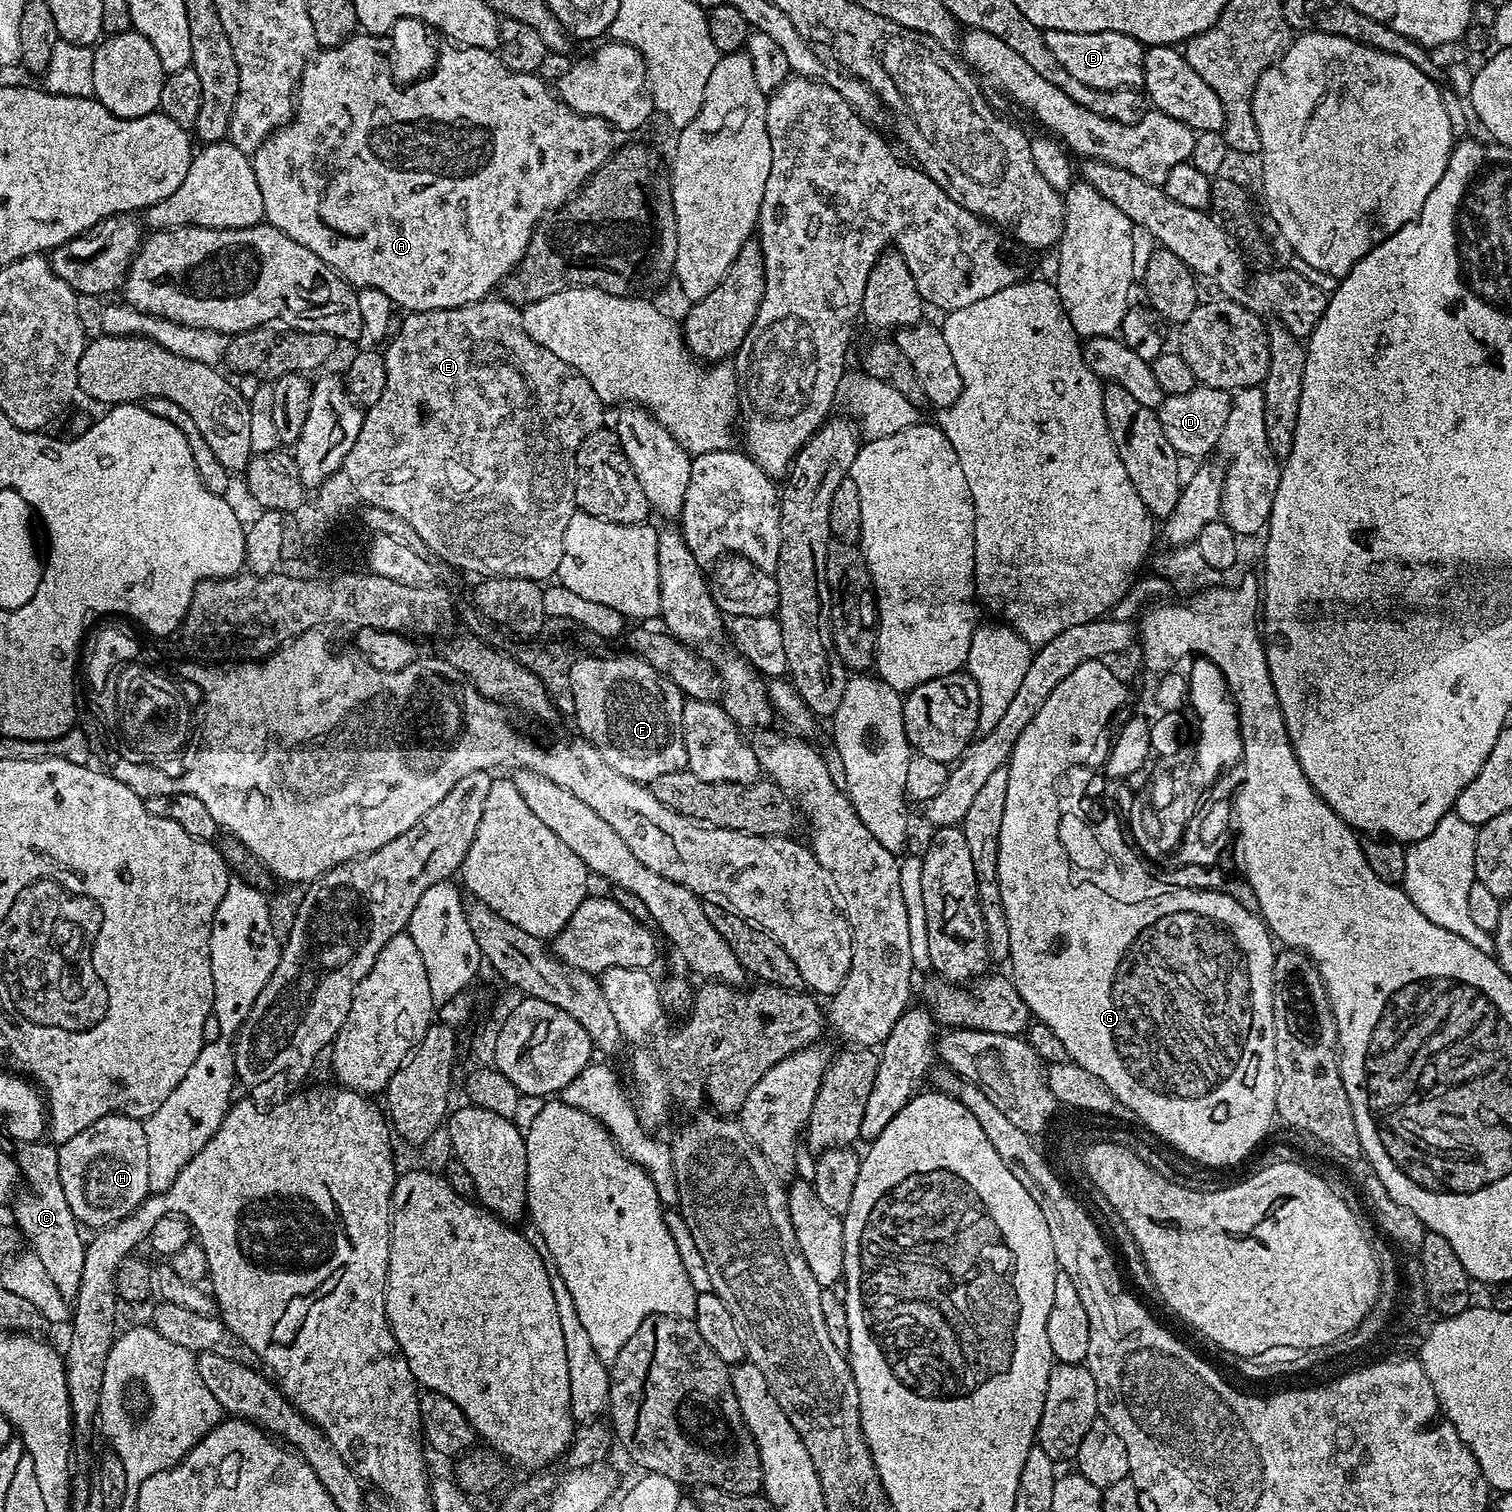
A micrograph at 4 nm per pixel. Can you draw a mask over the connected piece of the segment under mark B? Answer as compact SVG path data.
M1050 30L1044 32L1044 44L1064 65L1066 74L1078 78L1091 88L1118 90L1139 89L1144 82L1145 45L1139 44L1133 36L1117 32L1079 32L1078 30Z

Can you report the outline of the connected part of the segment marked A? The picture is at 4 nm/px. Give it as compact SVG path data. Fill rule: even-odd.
M353 34L344 40L338 46L333 48L320 48L309 59L307 66L302 70L300 75L300 85L296 87L294 97L294 111L292 119L288 123L279 128L277 132L272 133L266 142L262 142L262 146L258 151L251 153L250 159L252 169L258 178L258 190L262 190L262 206L264 207L264 220L267 223L273 224L278 230L282 230L282 234L286 234L290 238L294 238L294 242L298 242L298 246L306 246L306 250L310 250L314 254L318 254L318 258L322 258L322 262L326 262L332 268L336 269L349 284L357 289L362 288L377 288L382 290L382 294L386 294L391 298L393 305L397 309L404 308L405 313L410 312L425 312L426 310L446 310L447 308L457 308L466 304L473 304L479 300L489 299L493 295L492 292L501 287L504 283L505 276L516 269L520 264L520 259L523 258L525 250L528 248L528 242L532 237L532 232L536 229L536 225L541 220L547 217L548 213L560 208L563 204L567 204L570 197L581 186L584 185L593 174L595 174L602 165L607 162L608 157L614 151L612 145L612 136L614 137L614 129L612 125L607 124L602 118L597 116L579 116L570 106L566 106L566 102L561 100L555 91L552 92L547 83L541 80L539 75L531 72L515 72L510 70L502 63L499 55L495 51L486 48L465 48L463 46L448 46L452 48L441 47L438 52L438 63L433 67L432 71L427 76L423 77L428 84L428 90L409 90L407 86L401 86L396 83L395 86L382 86L382 72L370 72L370 35Z

